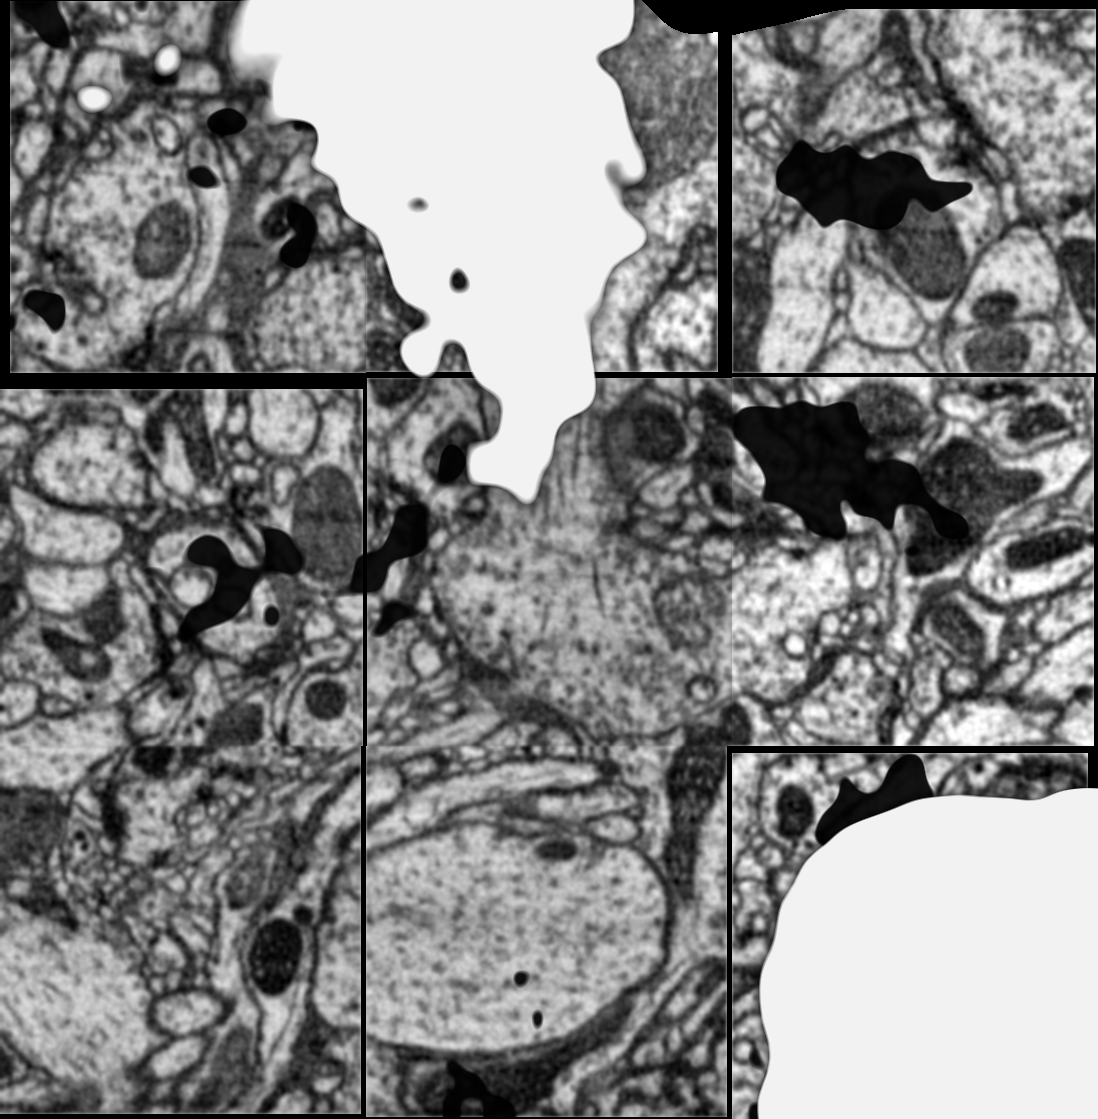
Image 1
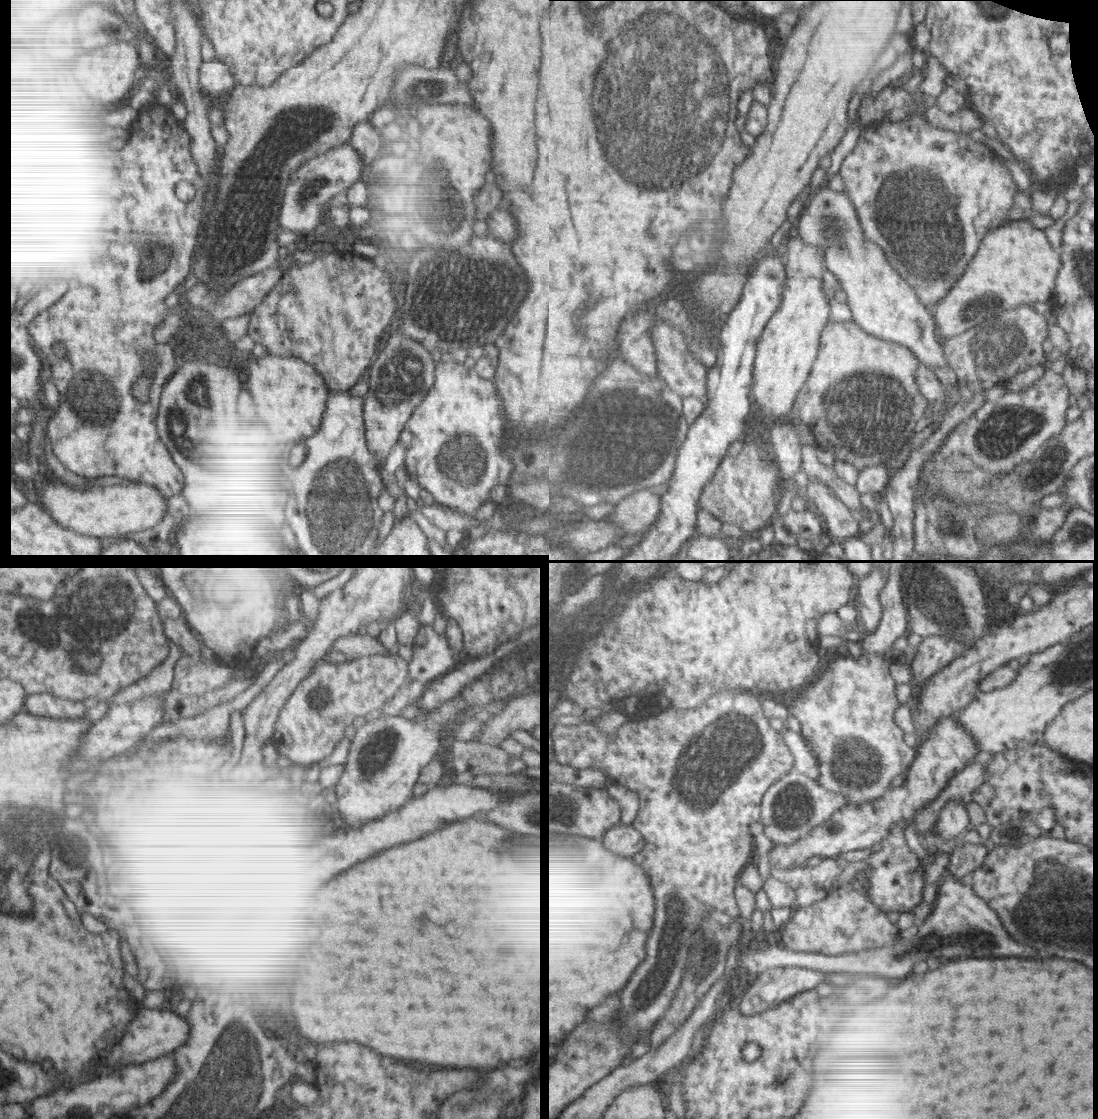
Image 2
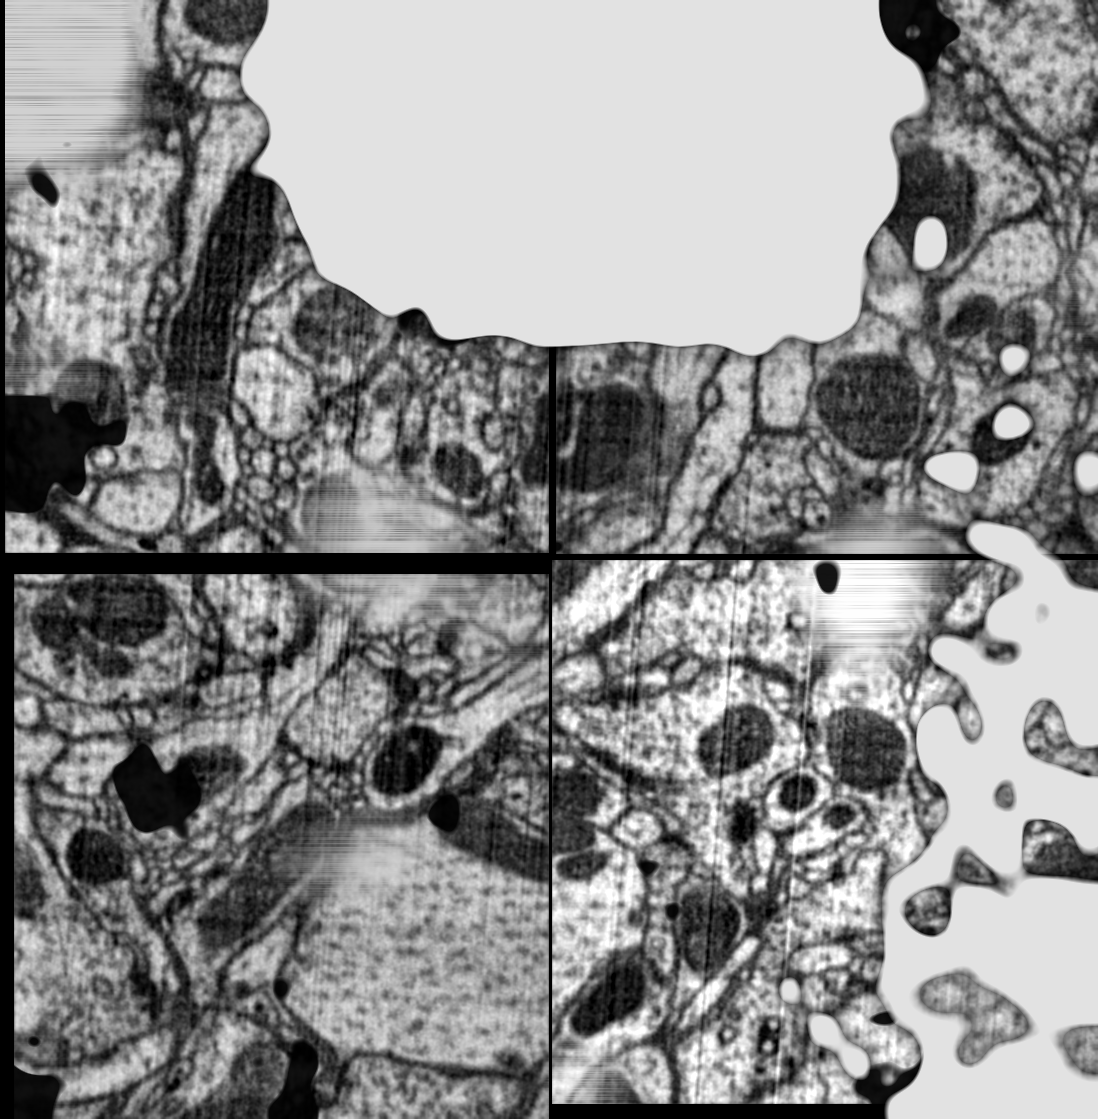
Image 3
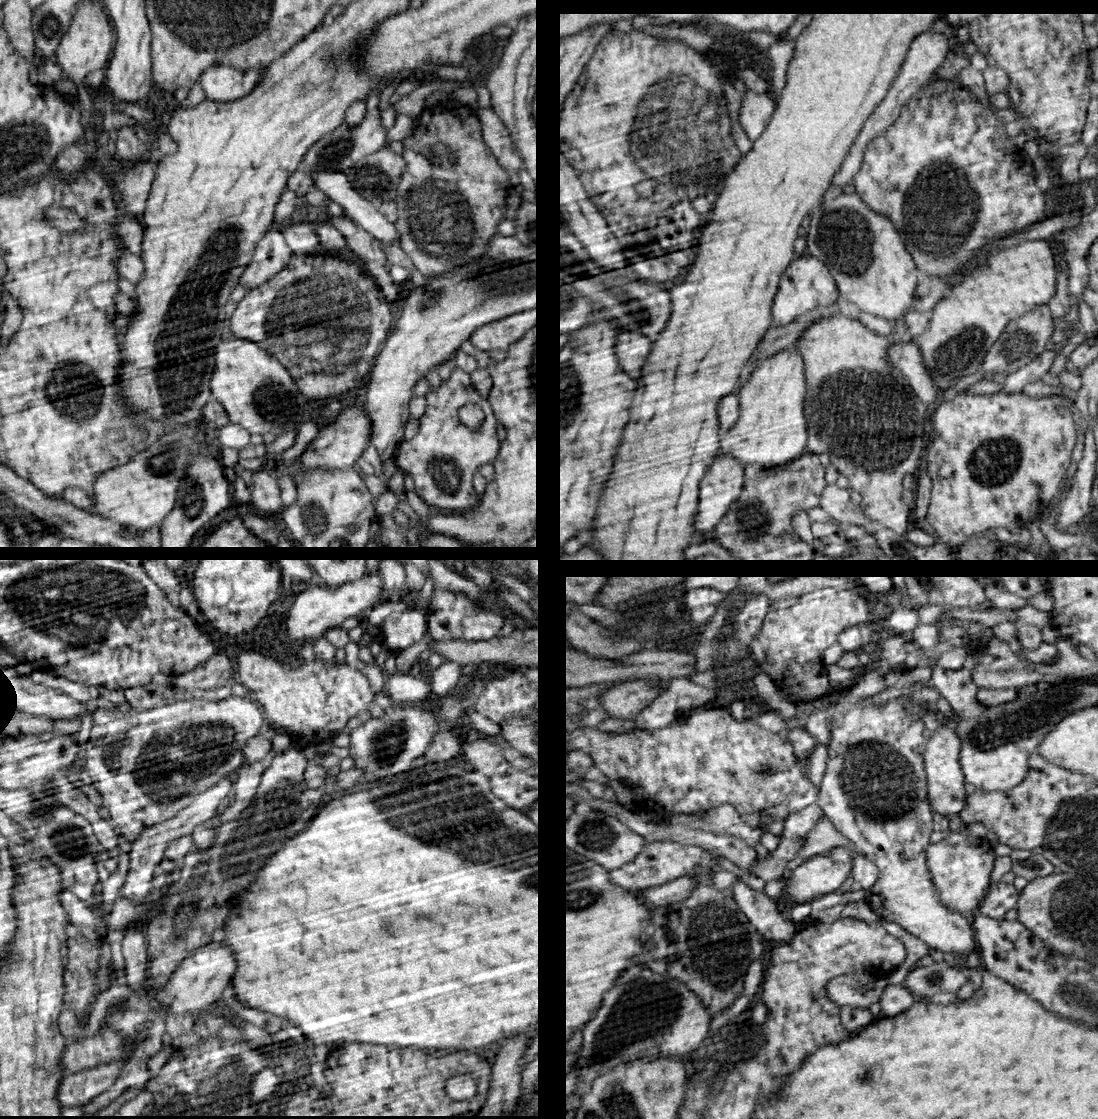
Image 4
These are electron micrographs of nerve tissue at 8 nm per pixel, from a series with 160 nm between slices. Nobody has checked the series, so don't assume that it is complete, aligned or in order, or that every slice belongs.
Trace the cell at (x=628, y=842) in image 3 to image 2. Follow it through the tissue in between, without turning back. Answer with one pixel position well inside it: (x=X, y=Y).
(x=624, y=841)

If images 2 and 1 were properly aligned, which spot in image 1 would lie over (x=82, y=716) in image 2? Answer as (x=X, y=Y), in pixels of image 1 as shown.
(x=89, y=723)

